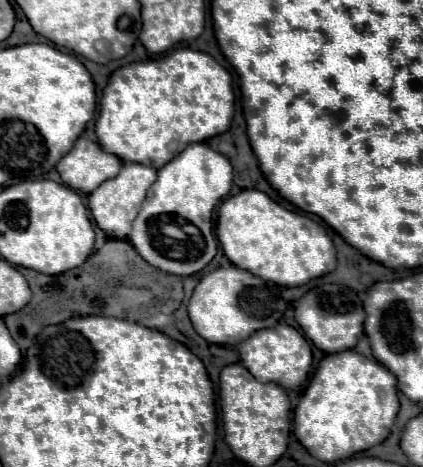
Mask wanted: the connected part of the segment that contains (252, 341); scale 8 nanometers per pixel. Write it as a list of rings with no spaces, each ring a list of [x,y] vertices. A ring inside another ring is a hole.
[[[277,324],[275,328],[265,328],[251,334],[243,344],[237,346],[241,354],[243,366],[259,380],[259,382],[275,382],[281,388],[295,388],[309,378],[311,372],[311,346],[309,342],[289,324]]]

